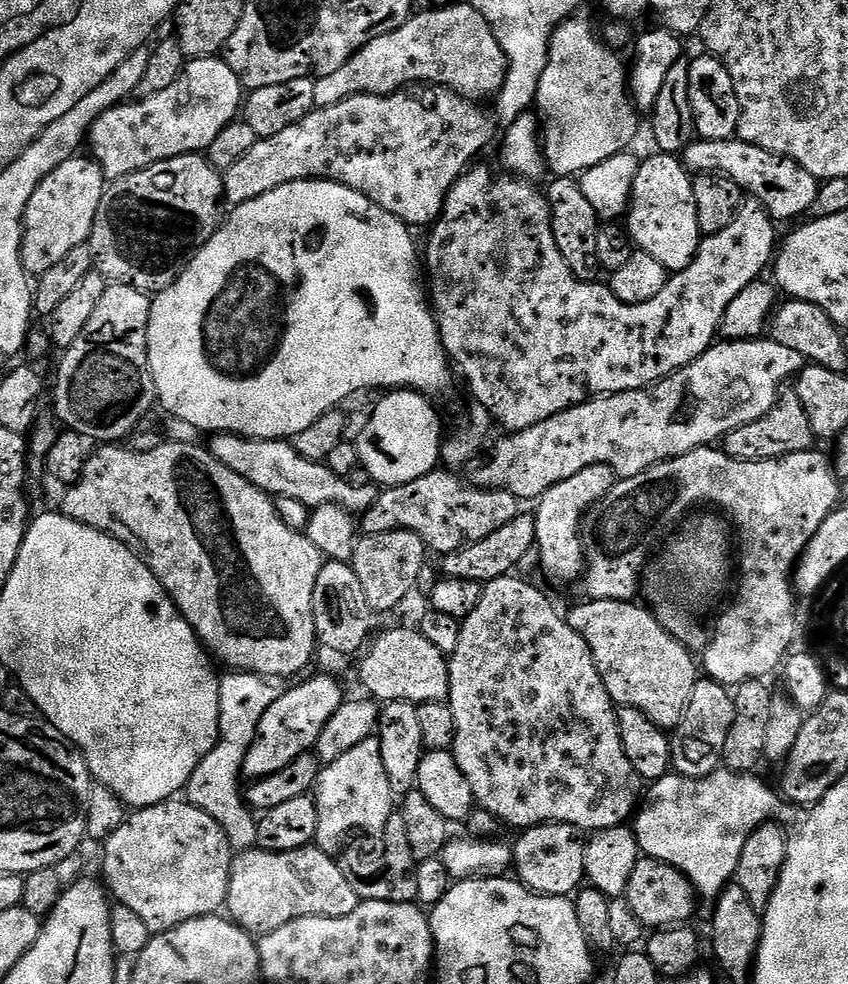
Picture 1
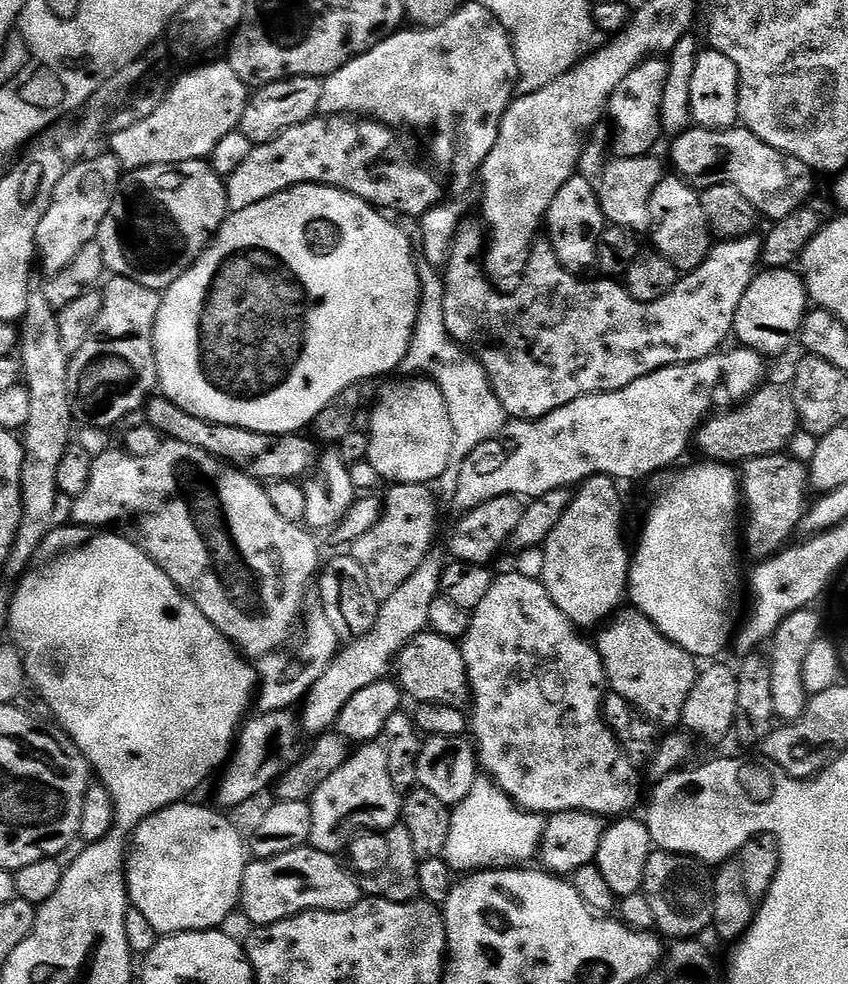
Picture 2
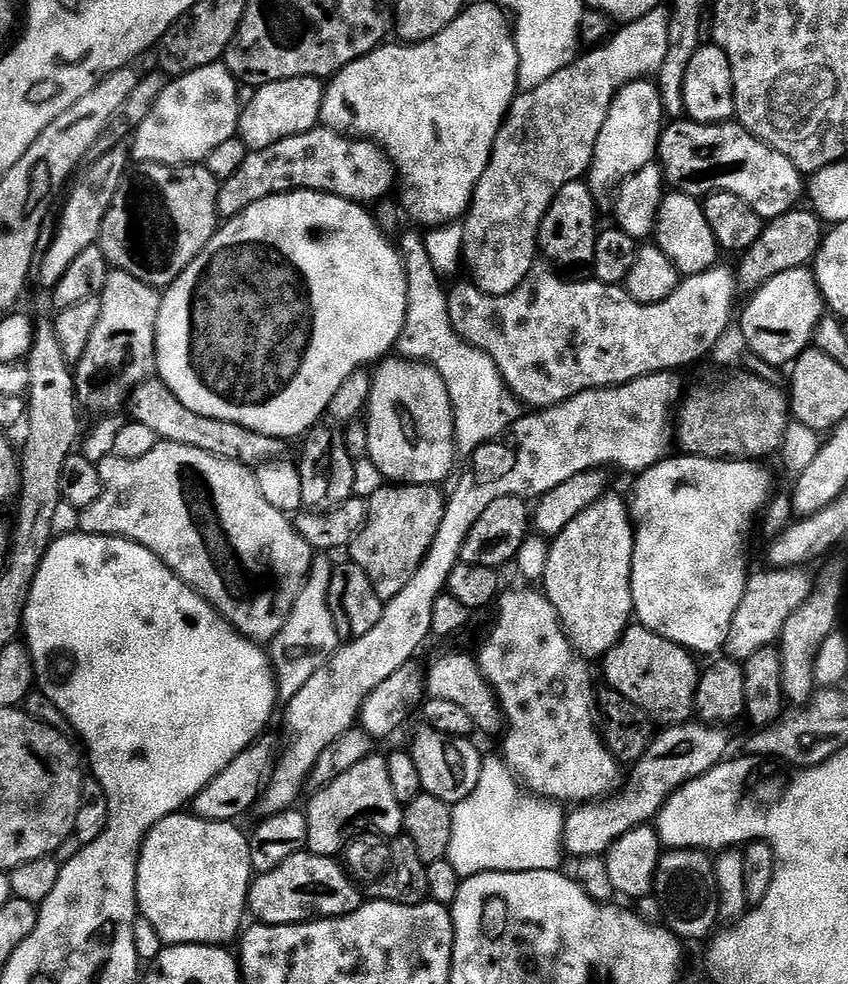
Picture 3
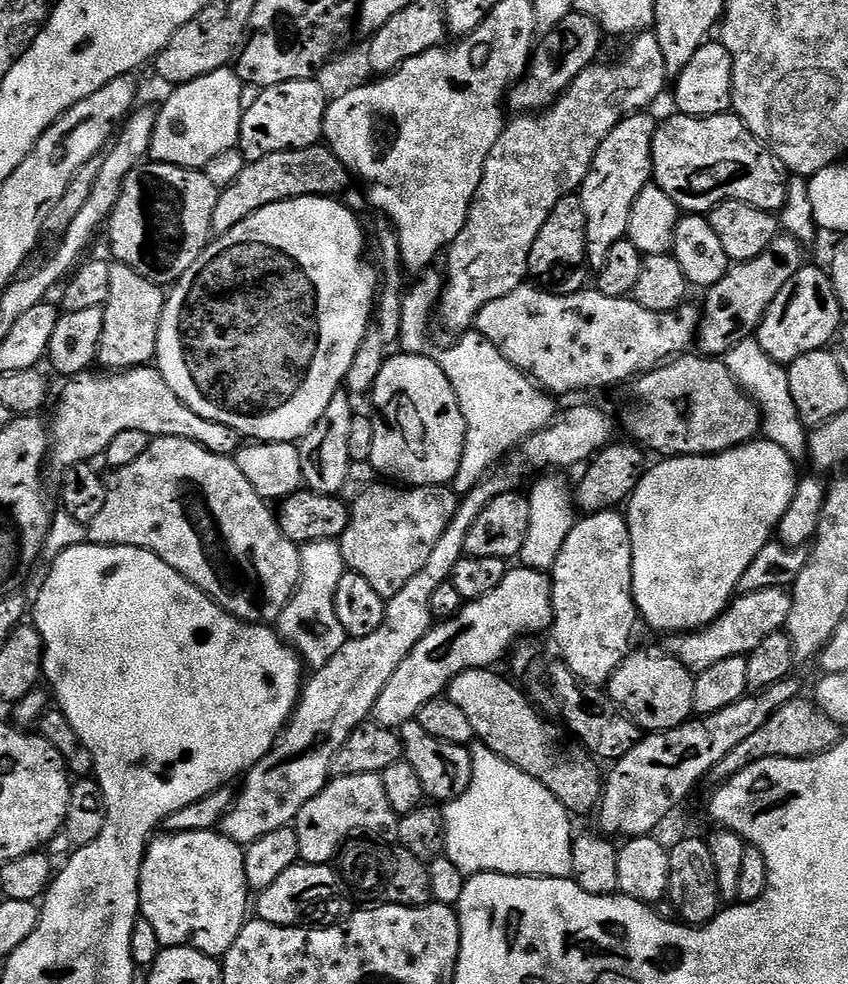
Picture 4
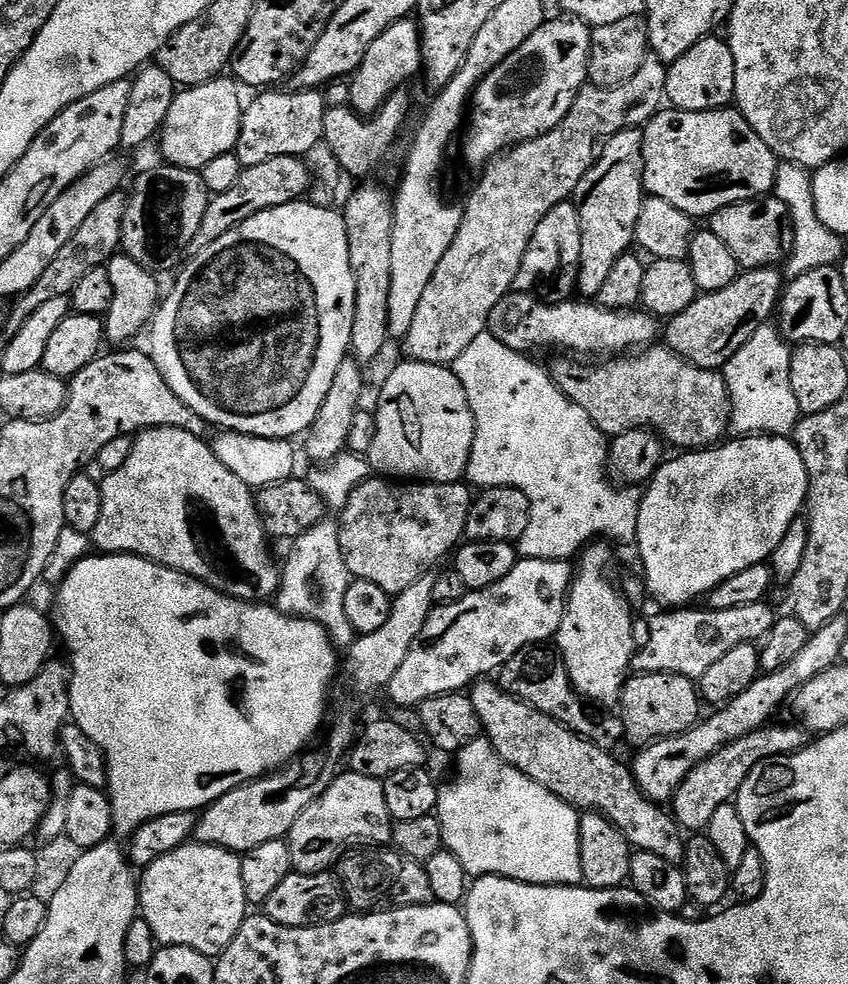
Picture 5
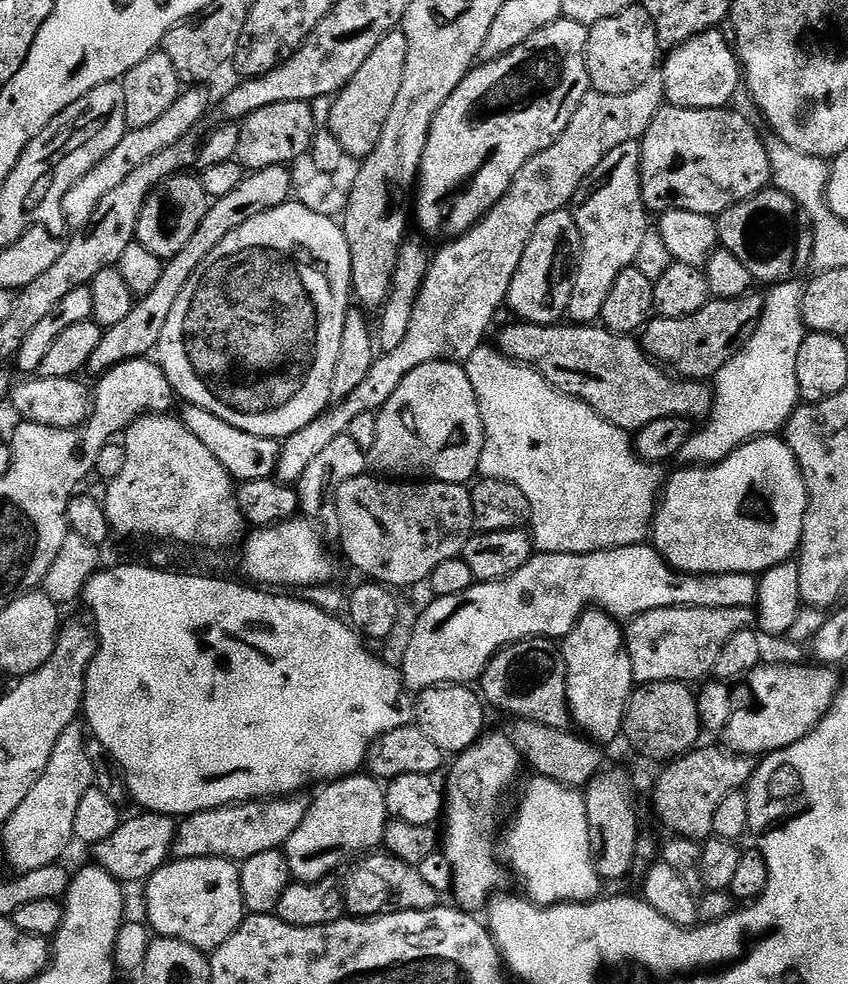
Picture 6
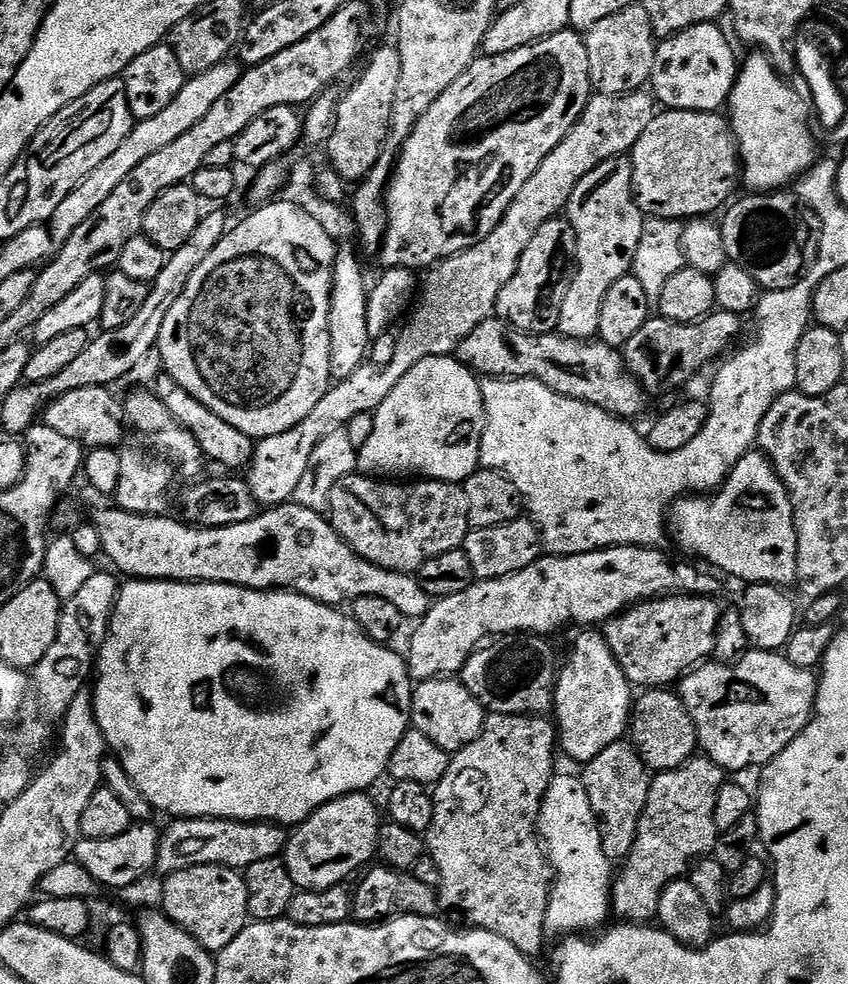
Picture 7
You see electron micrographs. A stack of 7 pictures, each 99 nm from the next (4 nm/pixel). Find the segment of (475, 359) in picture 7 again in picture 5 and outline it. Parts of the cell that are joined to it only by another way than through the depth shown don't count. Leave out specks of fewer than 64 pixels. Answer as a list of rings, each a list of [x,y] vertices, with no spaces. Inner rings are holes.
[[[653,346],[639,354],[625,354],[600,363],[560,359],[564,360],[550,364],[552,380],[590,414],[592,423],[609,438],[647,428],[659,432],[671,447],[673,444],[680,448],[676,450],[703,450],[719,445],[729,435],[732,395],[723,375],[694,366],[667,346]]]

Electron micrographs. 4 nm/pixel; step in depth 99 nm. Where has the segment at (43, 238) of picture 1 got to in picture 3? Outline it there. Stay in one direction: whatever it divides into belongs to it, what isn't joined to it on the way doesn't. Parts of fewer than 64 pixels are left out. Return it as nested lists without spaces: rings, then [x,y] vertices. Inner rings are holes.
[[[116,147],[104,158],[94,162],[84,173],[84,181],[73,190],[68,198],[68,205],[64,208],[64,213],[60,216],[60,222],[55,225],[56,237],[53,245],[43,259],[42,270],[38,281],[39,287],[45,290],[55,288],[56,284],[66,274],[66,270],[74,263],[74,258],[82,254],[82,250],[93,247],[99,241],[102,222],[114,202],[114,194],[122,186],[125,176],[130,171],[130,152],[127,147]]]

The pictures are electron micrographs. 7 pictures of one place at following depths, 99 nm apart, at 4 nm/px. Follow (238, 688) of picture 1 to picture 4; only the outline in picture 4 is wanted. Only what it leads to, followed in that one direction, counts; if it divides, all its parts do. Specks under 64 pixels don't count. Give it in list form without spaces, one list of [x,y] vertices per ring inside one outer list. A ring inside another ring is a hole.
[[[323,540],[300,548],[300,582],[292,601],[284,607],[274,627],[280,633],[280,639],[296,649],[307,667],[309,664],[309,669],[326,666],[326,662],[330,662],[330,658],[334,658],[334,654],[338,654],[344,645],[346,637],[342,622],[338,622],[338,614],[334,610],[334,594],[345,571],[346,565],[337,541]]]

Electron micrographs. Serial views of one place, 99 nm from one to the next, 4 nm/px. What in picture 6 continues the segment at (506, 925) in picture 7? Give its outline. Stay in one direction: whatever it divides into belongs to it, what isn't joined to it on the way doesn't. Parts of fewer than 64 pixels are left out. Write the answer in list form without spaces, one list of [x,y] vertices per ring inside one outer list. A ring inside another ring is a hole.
[[[503,731],[491,732],[481,736],[475,746],[455,757],[456,765],[446,783],[446,823],[443,825],[444,832],[442,828],[442,851],[454,866],[451,895],[456,896],[455,903],[469,914],[479,913],[479,908],[480,911],[487,909],[494,896],[492,891],[504,884],[506,868],[498,859],[497,845],[495,848],[491,840],[496,832],[496,820],[488,812],[496,808],[496,792],[506,791],[522,769],[520,752],[511,738]]]

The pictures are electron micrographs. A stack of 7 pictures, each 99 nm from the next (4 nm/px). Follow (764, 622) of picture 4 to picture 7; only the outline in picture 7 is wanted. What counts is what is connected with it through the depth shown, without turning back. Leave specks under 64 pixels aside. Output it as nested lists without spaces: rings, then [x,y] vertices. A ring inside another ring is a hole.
[[[659,596],[656,600],[634,604],[607,621],[602,628],[604,637],[629,684],[640,690],[672,686],[701,662],[707,661],[716,645],[716,631],[722,611],[721,605],[716,605],[716,602],[707,596]]]

